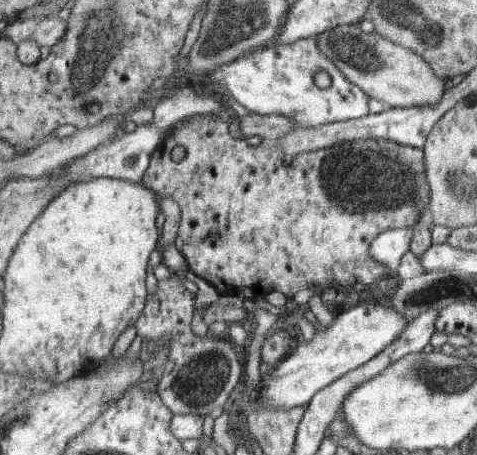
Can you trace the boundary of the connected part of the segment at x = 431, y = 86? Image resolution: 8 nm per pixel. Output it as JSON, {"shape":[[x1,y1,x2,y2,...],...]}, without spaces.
{"shape":[[350,24,339,26,338,29,330,29,317,36,318,46,320,50,334,60,340,70,346,77,351,80,352,84,358,85,374,100,378,100,385,107,392,108,408,108,422,107,423,105,438,106,448,91,448,80,436,75,432,70,432,66,428,60,424,59,422,54,416,54,412,48,404,47,402,44,392,42,388,38,384,38,377,31,372,33,364,33,360,25]]}

